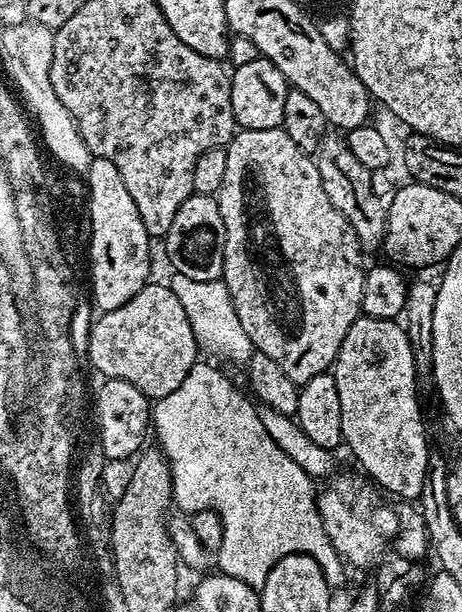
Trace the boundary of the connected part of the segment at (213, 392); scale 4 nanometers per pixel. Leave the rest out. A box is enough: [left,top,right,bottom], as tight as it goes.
[150,360,346,592]

